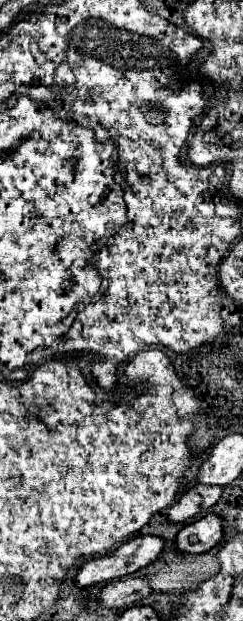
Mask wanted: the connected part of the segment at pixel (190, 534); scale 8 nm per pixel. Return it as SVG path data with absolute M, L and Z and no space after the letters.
M210 513L188 523L178 533L178 549L184 553L206 553L224 539L224 517Z

